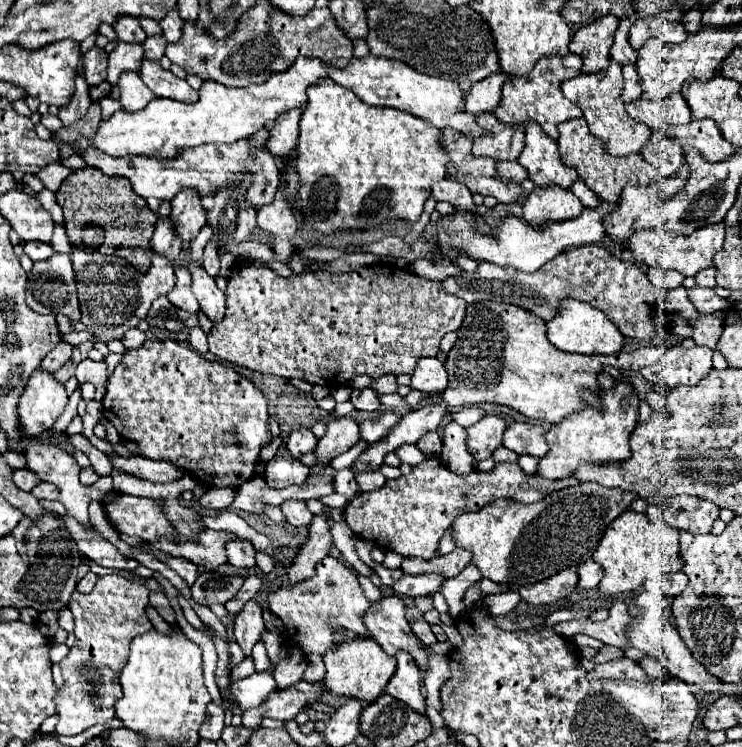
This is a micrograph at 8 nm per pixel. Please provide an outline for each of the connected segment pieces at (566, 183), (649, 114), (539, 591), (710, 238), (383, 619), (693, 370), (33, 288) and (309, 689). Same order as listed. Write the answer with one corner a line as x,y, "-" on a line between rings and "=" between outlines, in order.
528,124
526,146
518,160
526,168
528,178
540,188
570,188
578,180
576,170
560,164
556,142
542,128
536,128
536,124
=
680,92
664,100
664,104
652,104
648,100
634,100
626,106
626,112
636,120
646,124
652,132
662,132
672,124
688,124
692,120
690,108
=
568,568
544,582
536,582
528,588
520,588
518,594
522,596
522,602
528,604
528,608
552,606
558,600
570,596
570,592
576,588
576,584
578,584
578,572
576,572
576,568
=
712,224
708,228
700,228
696,232
692,232
692,236
676,236
672,232
662,232
662,230
644,230
644,232
636,232
636,236
632,236
632,240
628,242
632,256
644,264
644,266
662,266
668,270
678,270
684,276
694,276
696,272
710,268
714,262
714,254
722,248
724,242
724,224
=
390,596
390,598
382,598
380,602
374,602
372,612
368,612
364,622
368,624
368,630
372,632
372,638
380,644
380,648
386,654
396,656
398,650
406,650
414,658
414,662
420,670
428,670
428,652
432,652
432,654
450,654
452,652
450,642
434,642
434,644
428,646
428,650
424,650
424,644
414,636
408,620
404,618
404,602
398,596
=
682,346
670,348
658,362
640,370
640,374
654,382
674,386
696,386
712,370
712,348
694,346
690,350
=
54,254
48,260
34,262
34,268
28,272
26,304
40,314
64,314
70,320
80,320
80,304
76,298
74,270
68,254
=
300,680
288,690
276,690
268,696
268,700
252,710
246,710
242,716
242,726
256,730
262,726
262,718
276,718
276,720
294,720
298,712
304,710
304,704
312,700
320,700
324,686
310,684

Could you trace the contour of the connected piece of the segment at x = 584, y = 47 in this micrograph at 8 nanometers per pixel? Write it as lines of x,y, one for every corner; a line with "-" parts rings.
604,16
588,26
582,26
570,44
570,52
582,58
582,74
606,70
610,64
610,48
618,28
616,16

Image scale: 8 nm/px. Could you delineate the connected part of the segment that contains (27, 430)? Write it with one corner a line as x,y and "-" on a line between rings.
34,370
20,400
18,422
20,432
26,438
36,438
58,420
68,402
66,388
52,380
52,374

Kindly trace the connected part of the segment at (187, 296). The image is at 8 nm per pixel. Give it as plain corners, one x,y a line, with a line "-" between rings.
178,268
176,270
176,286
174,290
168,294
168,300
182,308
182,310
188,310
188,312
198,312
198,300
190,288
192,284
192,274
188,272
188,268

